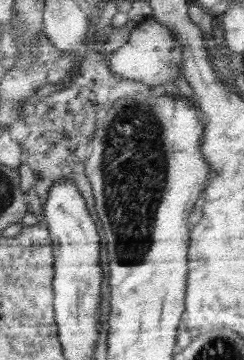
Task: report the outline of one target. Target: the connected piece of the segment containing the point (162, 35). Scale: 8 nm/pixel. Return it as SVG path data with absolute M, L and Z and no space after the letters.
M154 17L136 23L128 41L108 56L109 69L119 76L143 82L150 89L161 94L177 94L175 78L183 76L183 54L181 44L170 29Z

